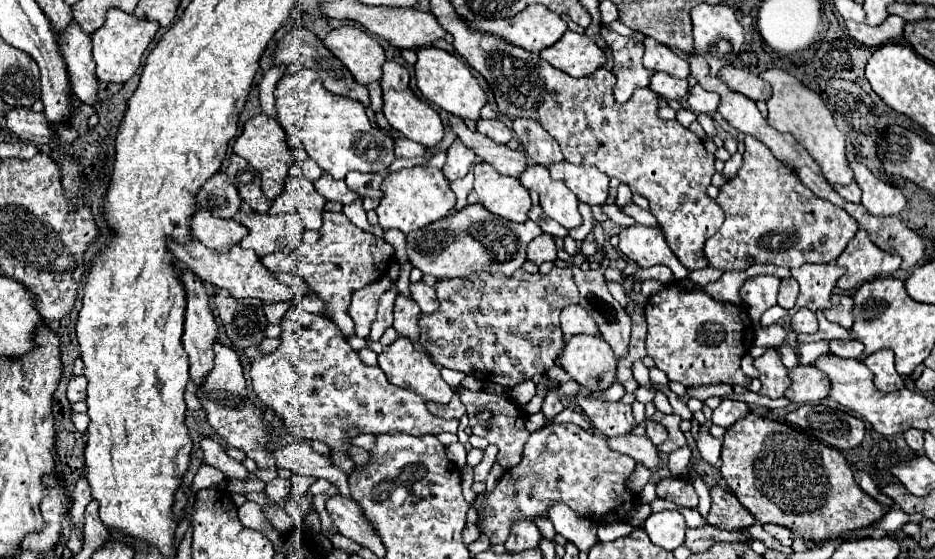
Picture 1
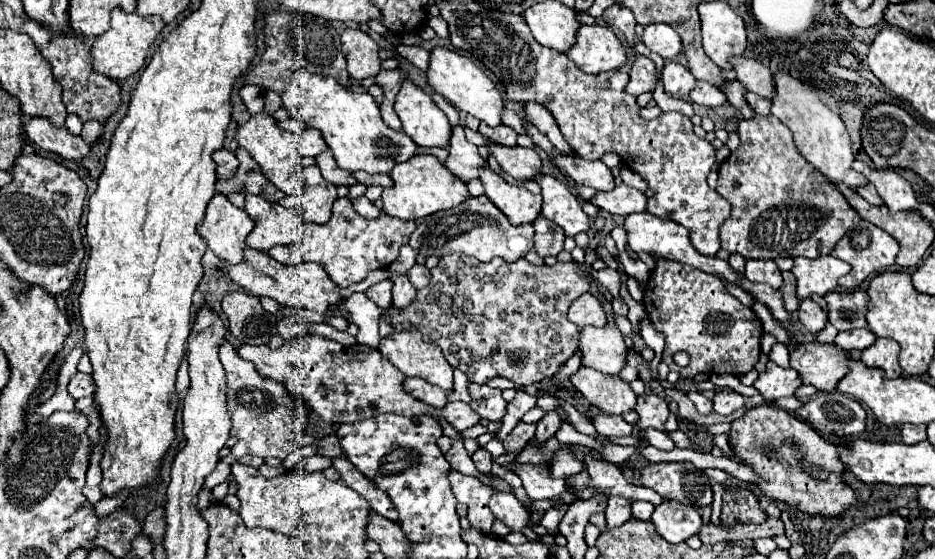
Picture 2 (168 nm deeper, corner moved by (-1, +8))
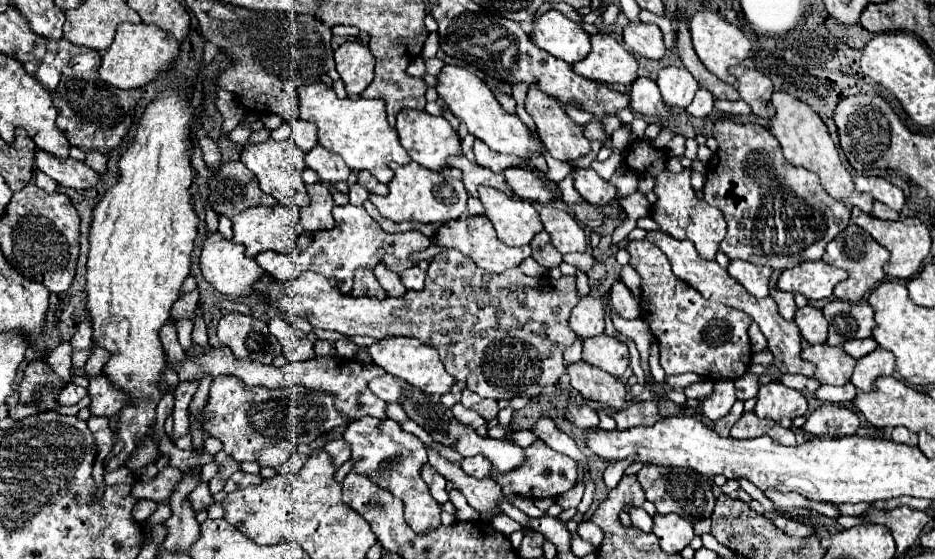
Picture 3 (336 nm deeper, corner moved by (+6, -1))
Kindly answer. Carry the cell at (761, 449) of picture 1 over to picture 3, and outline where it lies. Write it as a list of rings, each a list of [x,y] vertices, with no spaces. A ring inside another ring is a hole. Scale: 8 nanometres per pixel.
[[[743,412],[743,416],[731,428],[731,438],[745,440],[745,438],[757,438],[757,436],[771,436],[773,442],[779,442],[779,444],[797,444],[795,432],[791,428],[783,428],[775,420],[757,418],[753,412]]]

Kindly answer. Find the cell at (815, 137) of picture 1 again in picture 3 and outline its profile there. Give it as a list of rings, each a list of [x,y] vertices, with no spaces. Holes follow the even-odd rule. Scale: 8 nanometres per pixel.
[[[773,92],[771,102],[775,106],[775,116],[769,118],[769,130],[771,134],[779,140],[785,158],[793,164],[793,166],[803,166],[811,172],[815,172],[821,178],[821,186],[835,198],[841,200],[843,204],[849,206],[857,206],[863,212],[871,212],[871,204],[873,204],[873,196],[865,194],[865,192],[857,192],[851,180],[851,174],[847,172],[847,168],[843,166],[839,152],[833,144],[833,138],[825,126],[825,122],[819,118],[819,114],[807,106],[805,102],[793,98],[787,92]]]

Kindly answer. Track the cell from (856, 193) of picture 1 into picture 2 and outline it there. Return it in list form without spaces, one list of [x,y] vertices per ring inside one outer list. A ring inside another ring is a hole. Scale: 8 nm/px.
[[[868,183],[866,189],[864,189],[864,187],[858,189],[858,193],[860,193],[868,203],[872,203],[872,205],[884,205],[884,201],[880,199],[880,195],[876,193],[876,187],[874,187],[872,183]]]

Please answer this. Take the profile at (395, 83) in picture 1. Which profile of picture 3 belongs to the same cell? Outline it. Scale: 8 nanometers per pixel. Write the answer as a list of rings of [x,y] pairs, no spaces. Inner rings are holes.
[[[401,110],[397,114],[397,132],[403,148],[415,160],[417,164],[429,168],[429,170],[441,170],[447,166],[447,158],[461,154],[461,142],[451,128],[451,124],[441,118],[441,116],[431,116],[427,112],[417,112],[417,110]]]

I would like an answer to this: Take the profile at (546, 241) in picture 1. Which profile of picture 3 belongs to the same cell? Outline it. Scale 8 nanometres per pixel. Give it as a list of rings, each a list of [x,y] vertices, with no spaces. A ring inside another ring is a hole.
[[[539,232],[533,240],[531,240],[531,250],[533,250],[533,258],[543,266],[543,268],[555,268],[561,264],[561,254],[559,250],[551,244],[549,234]]]

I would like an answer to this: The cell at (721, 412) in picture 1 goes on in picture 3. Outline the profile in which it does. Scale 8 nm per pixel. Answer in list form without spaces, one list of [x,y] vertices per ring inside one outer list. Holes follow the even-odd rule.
[[[719,380],[719,382],[715,382],[713,394],[707,396],[701,402],[703,416],[717,422],[717,420],[721,420],[723,416],[729,414],[733,402],[735,402],[735,386],[733,386],[733,382],[731,380]]]

